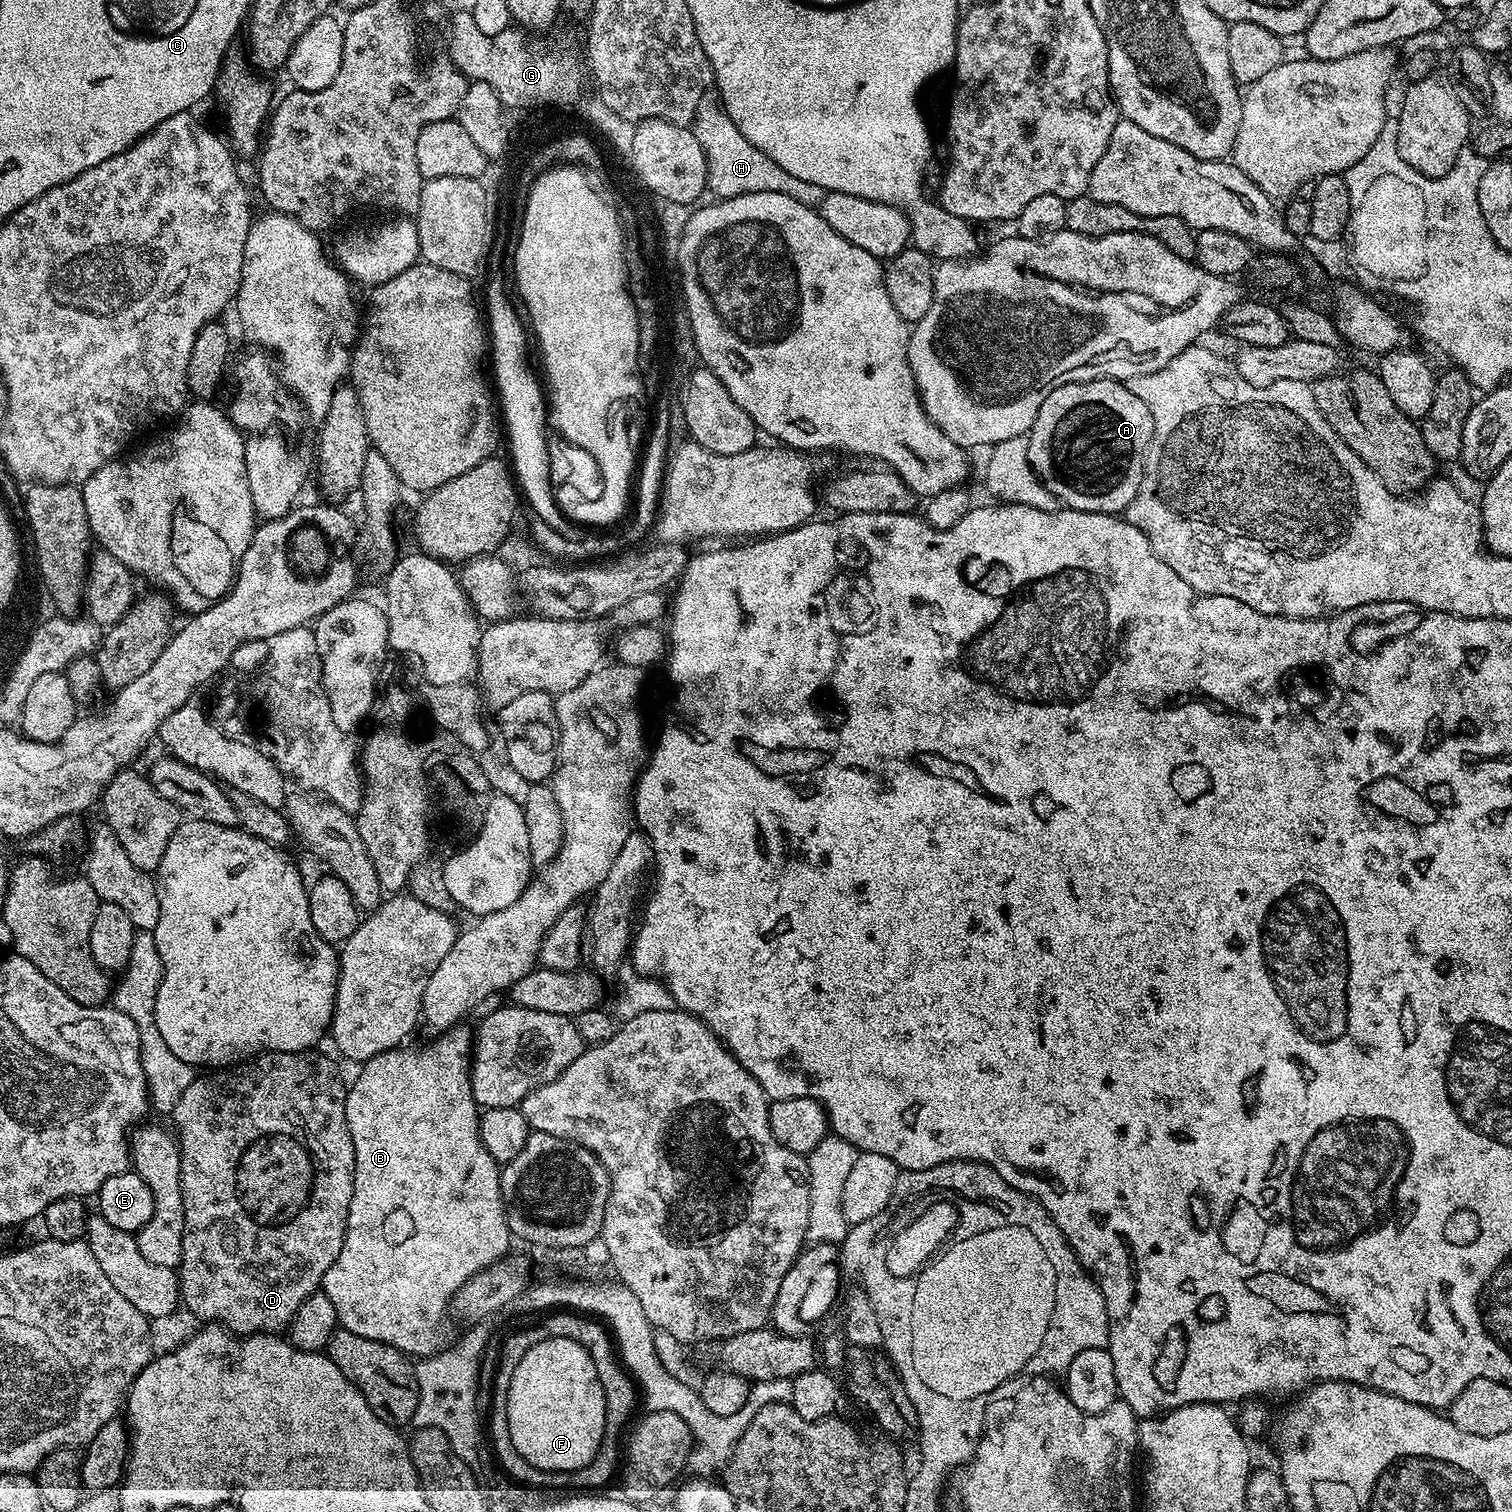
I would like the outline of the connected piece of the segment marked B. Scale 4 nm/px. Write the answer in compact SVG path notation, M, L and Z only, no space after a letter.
M453 1026L449 1028L448 1031L439 1033L435 1038L432 1038L436 1040L430 1041L425 1048L416 1049L404 1046L391 1048L390 1051L375 1056L373 1060L363 1061L361 1068L364 1069L357 1074L356 1081L354 1081L353 1084L351 1081L350 1087L348 1088L348 1097L346 1098L346 1122L348 1123L348 1129L350 1130L350 1138L354 1142L354 1158L356 1159L356 1169L354 1170L354 1194L350 1198L348 1225L346 1226L346 1234L344 1235L344 1241L342 1242L342 1250L338 1254L334 1266L330 1266L330 1270L326 1270L322 1290L326 1294L326 1298L330 1298L330 1302L334 1302L336 1319L340 1328L350 1330L362 1338L370 1338L371 1340L377 1340L383 1344L394 1346L399 1352L405 1353L412 1358L433 1356L437 1352L441 1352L449 1347L450 1339L448 1340L447 1316L448 1312L450 1316L450 1305L452 1299L456 1296L457 1290L460 1289L471 1276L478 1274L483 1268L489 1268L492 1264L495 1264L497 1260L505 1259L505 1257L509 1255L508 1247L510 1247L511 1244L514 1244L514 1237L512 1233L508 1231L508 1219L504 1213L504 1199L502 1198L502 1190L500 1189L501 1165L497 1164L494 1158L490 1158L486 1146L482 1146L482 1138L480 1137L481 1109L478 1107L474 1094L472 1093L472 1049L474 1047L474 1032L471 1027L469 1029L464 1027L465 1026Z

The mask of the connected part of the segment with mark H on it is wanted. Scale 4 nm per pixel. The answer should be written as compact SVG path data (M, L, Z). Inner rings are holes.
M715 87L708 88L706 94L702 94L702 102L698 102L698 110L690 127L698 138L698 146L702 146L706 154L707 189L717 200L738 198L742 194L786 194L786 198L794 198L794 202L802 202L802 206L816 208L826 195L824 189L814 182L802 182L802 178L786 174L786 170L782 170L778 162L766 158L766 154L762 154L758 146L746 142L742 130L738 130L738 126L734 126L734 122L728 117Z

